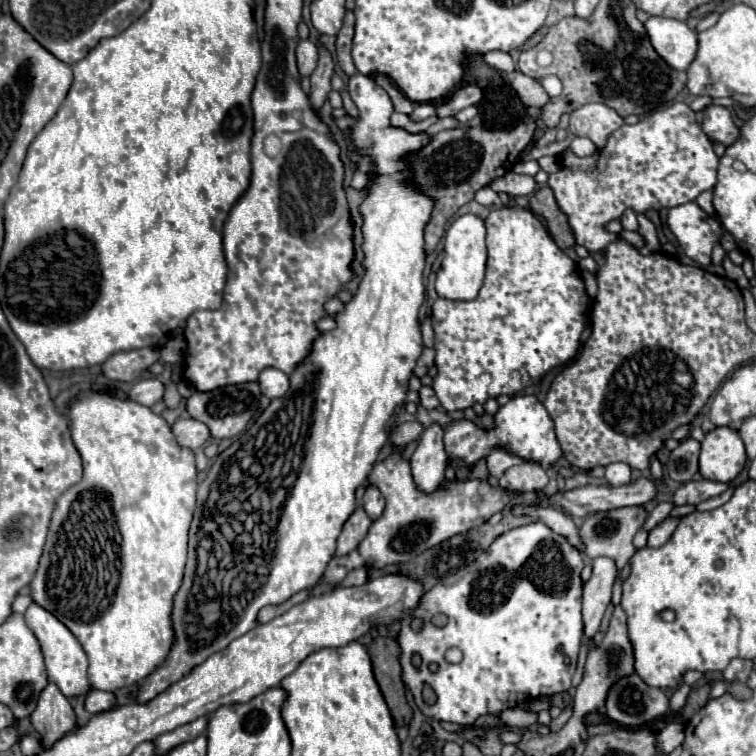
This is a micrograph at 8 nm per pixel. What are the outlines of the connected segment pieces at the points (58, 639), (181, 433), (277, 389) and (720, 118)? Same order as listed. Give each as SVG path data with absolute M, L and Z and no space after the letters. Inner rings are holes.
M31 603L29 609L25 611L25 621L29 625L29 629L35 633L35 637L39 639L39 644L44 657L44 663L49 679L59 687L59 691L65 697L79 697L85 695L91 687L89 687L89 679L87 679L87 655L83 653L81 643L75 639L75 635L51 613L47 613L43 607Z
M177 419L171 429L173 429L177 443L187 449L199 449L209 439L207 425L195 419Z
M269 367L259 375L259 385L263 389L263 395L267 395L269 399L277 399L287 393L289 377L283 371Z
M705 107L701 129L713 143L723 143L725 147L733 145L739 139L739 127L733 123L733 117L725 107Z

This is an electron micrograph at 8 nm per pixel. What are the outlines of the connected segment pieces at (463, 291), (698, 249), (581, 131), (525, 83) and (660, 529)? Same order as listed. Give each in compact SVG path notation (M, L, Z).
M461 215L457 217L451 227L445 233L445 251L443 251L443 263L437 271L435 289L439 297L455 299L455 301L469 301L475 299L485 275L485 263L487 263L487 245L485 245L485 221L479 215Z
M697 203L673 207L667 217L669 229L675 233L685 255L701 267L711 265L711 251L723 237L723 225L717 217L707 215Z
M589 103L571 113L569 131L573 135L589 137L597 147L603 147L605 137L615 129L619 129L621 125L623 117L615 109L603 103Z
M519 69L507 73L507 81L517 91L517 95L521 97L521 101L525 105L529 105L529 107L543 107L549 101L549 95L543 89L543 85L537 79L523 75Z
M667 517L663 523L659 523L651 533L649 533L649 539L647 539L647 545L649 547L661 547L669 541L669 537L673 535L673 531L677 529L679 525L679 517Z

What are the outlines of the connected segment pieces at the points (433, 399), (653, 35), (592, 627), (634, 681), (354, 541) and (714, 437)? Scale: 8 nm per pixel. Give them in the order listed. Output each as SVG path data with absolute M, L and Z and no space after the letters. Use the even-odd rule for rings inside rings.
M421 387L421 389L419 389L419 399L421 399L421 405L423 405L425 409L435 409L435 407L439 407L439 399L437 399L437 395L435 395L435 391L433 391L431 387Z
M649 17L645 21L651 45L675 71L685 71L697 53L697 33L687 23L667 17Z
M597 557L593 561L593 575L583 585L583 643L587 645L593 645L593 637L599 631L603 613L611 603L615 577L617 569L609 557Z
M639 675L621 677L605 699L609 719L625 727L643 727L669 711L669 699L661 689L649 687Z
M359 505L343 525L343 531L337 539L337 553L343 555L343 553L349 553L351 549L355 549L359 545L359 541L367 535L369 525L371 525L371 519L365 513L365 509Z
M717 427L701 443L699 473L709 481L731 483L745 467L745 447L737 431Z

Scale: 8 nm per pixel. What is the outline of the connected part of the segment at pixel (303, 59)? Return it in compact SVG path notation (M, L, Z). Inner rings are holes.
M309 39L299 41L299 45L297 45L297 65L299 65L299 73L303 77L313 73L313 69L317 67L317 47L315 47L313 41L309 41Z

